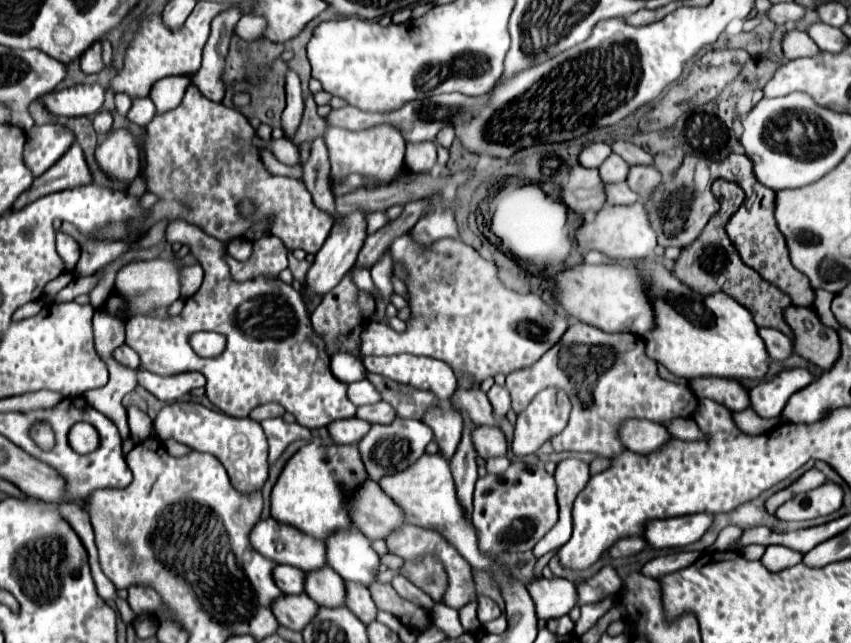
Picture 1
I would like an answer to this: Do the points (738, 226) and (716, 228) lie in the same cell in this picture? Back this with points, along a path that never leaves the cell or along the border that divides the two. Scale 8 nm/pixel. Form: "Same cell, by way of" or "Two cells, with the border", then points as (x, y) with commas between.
Two cells, with the border (724, 180), (736, 182), (745, 192), (744, 203), (728, 222), (726, 232), (732, 244), (740, 253), (744, 264), (756, 270), (761, 276)

